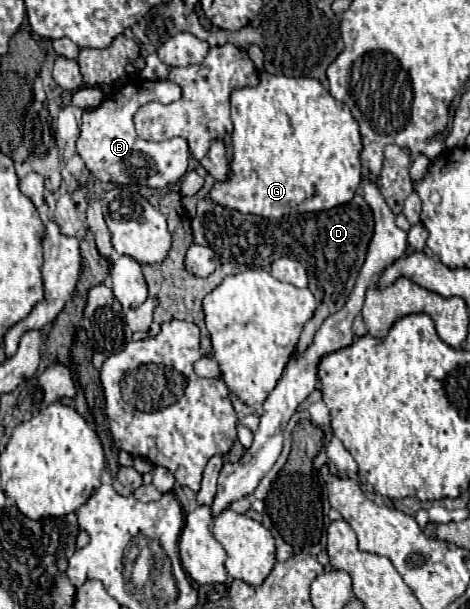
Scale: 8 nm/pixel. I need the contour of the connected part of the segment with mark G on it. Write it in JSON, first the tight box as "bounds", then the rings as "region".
{"bounds":[210,74,360,218],"region":[[[262,74],[256,88],[240,88],[232,94],[232,122],[234,122],[234,158],[232,176],[226,182],[216,182],[210,196],[216,204],[238,210],[242,214],[256,214],[264,218],[280,218],[292,212],[320,212],[354,198],[360,186],[360,132],[350,108],[336,100],[314,78],[290,78]]]}

